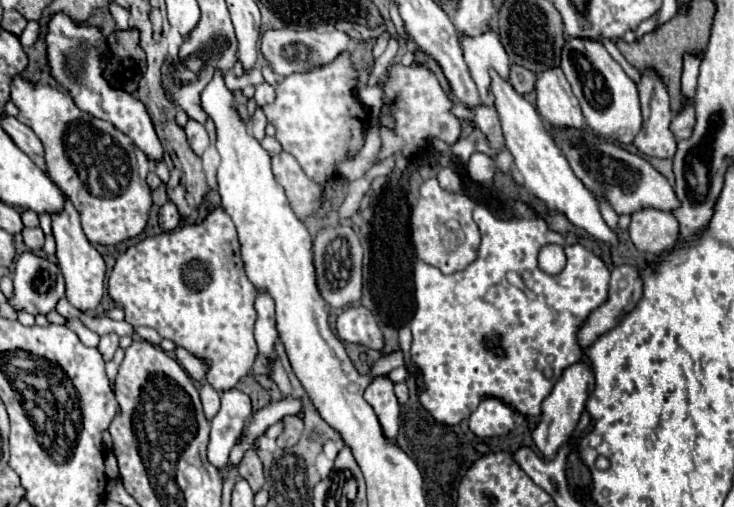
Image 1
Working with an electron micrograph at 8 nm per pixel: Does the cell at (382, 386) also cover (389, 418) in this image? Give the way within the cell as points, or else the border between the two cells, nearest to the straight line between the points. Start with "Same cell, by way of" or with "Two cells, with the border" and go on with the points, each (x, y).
Same cell, by way of (393, 401)

